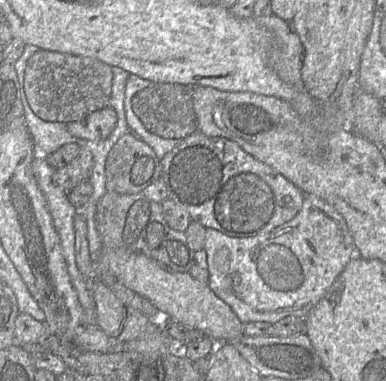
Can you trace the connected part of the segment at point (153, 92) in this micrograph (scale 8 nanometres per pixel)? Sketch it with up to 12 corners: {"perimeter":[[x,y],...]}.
{"perimeter":[[153,83],[133,98],[149,132],[183,140],[198,131],[192,88]]}

